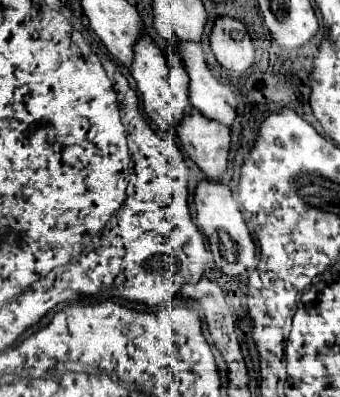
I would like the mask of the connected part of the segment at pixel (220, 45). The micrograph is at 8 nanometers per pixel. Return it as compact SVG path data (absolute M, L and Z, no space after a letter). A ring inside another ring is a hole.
M219 18L211 32L211 48L217 62L229 72L245 74L257 64L251 36L239 20Z

